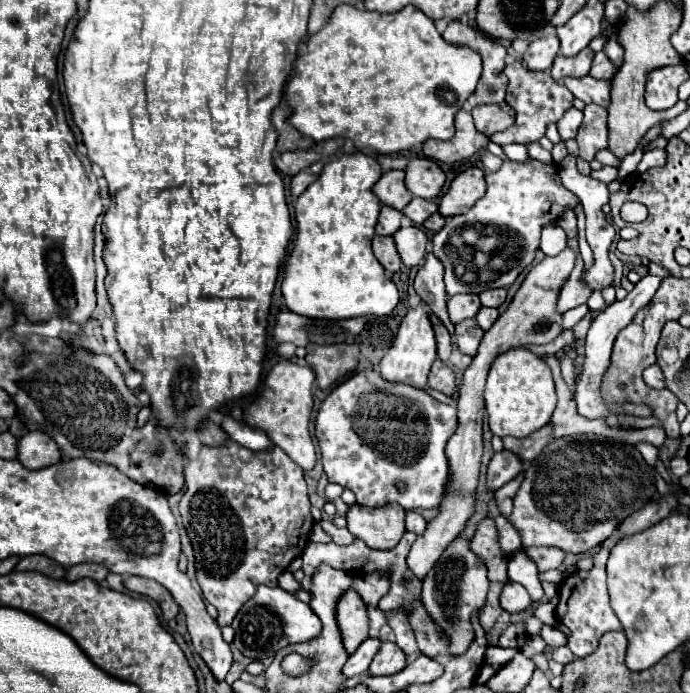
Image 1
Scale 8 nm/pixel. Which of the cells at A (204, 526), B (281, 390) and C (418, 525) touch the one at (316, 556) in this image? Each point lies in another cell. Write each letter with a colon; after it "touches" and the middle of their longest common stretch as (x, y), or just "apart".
A: touches (304, 548)
B: apart
C: touches (411, 532)

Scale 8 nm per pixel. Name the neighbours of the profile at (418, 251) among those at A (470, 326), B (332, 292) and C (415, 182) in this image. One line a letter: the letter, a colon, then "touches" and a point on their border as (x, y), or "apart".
A: apart
B: apart
C: apart

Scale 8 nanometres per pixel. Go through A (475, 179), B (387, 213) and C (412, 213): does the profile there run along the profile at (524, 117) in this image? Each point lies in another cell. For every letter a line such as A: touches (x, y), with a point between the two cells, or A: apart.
A: apart
B: apart
C: apart

